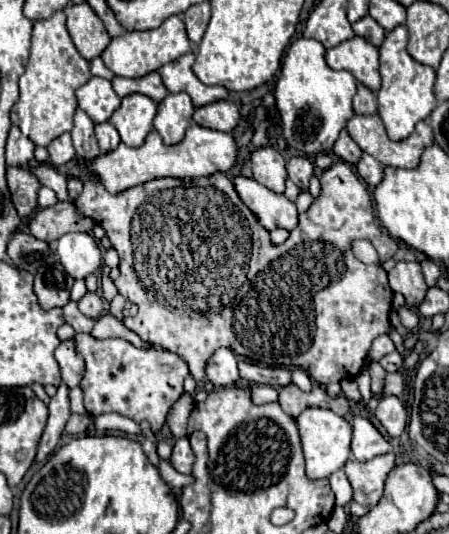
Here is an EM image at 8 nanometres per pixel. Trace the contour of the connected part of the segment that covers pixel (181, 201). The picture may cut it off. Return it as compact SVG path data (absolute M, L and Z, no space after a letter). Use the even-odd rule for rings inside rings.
M336 161L328 167L320 177L320 185L320 195L308 211L298 215L298 225L282 245L270 241L268 231L244 205L224 173L212 173L200 181L160 177L130 187L120 195L108 193L98 181L88 181L74 203L82 215L92 217L104 227L112 247L118 251L120 275L114 279L114 285L122 297L138 307L138 313L124 317L122 323L144 341L164 345L180 355L190 365L190 373L198 383L204 379L204 365L212 351L228 347L260 365L302 367L316 383L328 385L338 383L342 377L356 377L372 339L390 329L394 293L388 287L386 271L380 265L360 263L352 255L350 241L372 241L380 261L396 255L398 241L380 231L366 185L348 163ZM236 305L240 305L240 325L234 319Z

